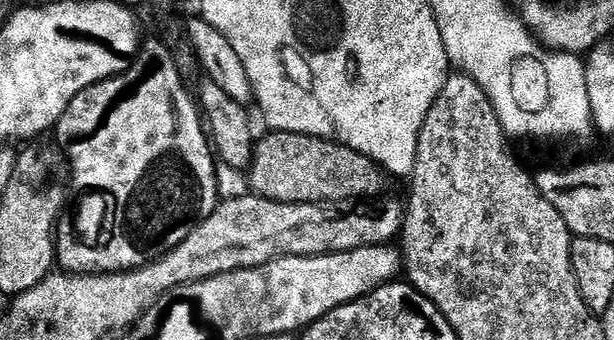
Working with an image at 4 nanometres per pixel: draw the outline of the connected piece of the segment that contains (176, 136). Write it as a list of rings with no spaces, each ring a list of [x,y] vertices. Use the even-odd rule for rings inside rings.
[[[155,38],[155,40],[144,39],[142,41],[138,56],[131,61],[131,67],[128,68],[126,72],[122,72],[119,76],[111,76],[109,79],[100,82],[100,84],[89,86],[85,90],[81,90],[81,94],[77,94],[77,98],[73,98],[73,102],[67,107],[65,114],[60,118],[57,125],[57,133],[59,132],[60,136],[58,139],[65,145],[67,157],[71,162],[73,184],[74,187],[78,189],[77,200],[79,196],[79,204],[72,203],[70,205],[69,215],[66,217],[65,222],[60,223],[57,229],[57,260],[66,271],[77,272],[80,274],[102,274],[105,272],[130,272],[132,268],[144,268],[147,264],[151,264],[155,260],[160,260],[166,252],[172,252],[177,246],[181,246],[181,242],[185,242],[185,238],[189,238],[189,234],[193,234],[193,230],[197,230],[197,226],[201,222],[205,222],[205,218],[209,218],[209,214],[215,212],[215,206],[220,203],[221,195],[219,196],[219,180],[215,177],[215,160],[211,157],[211,152],[213,153],[213,144],[209,139],[208,133],[205,131],[205,120],[201,115],[201,109],[197,103],[196,97],[192,95],[192,93],[190,96],[190,94],[187,93],[187,90],[189,90],[188,85],[184,83],[181,74],[178,73],[177,64],[174,62],[173,54],[171,54],[170,50],[163,44],[162,39]]]

